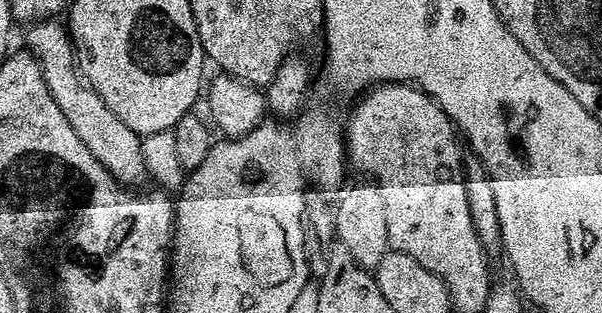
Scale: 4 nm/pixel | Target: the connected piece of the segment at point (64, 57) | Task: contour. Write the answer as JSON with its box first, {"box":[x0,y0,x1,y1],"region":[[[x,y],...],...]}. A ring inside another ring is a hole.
{"box":[28,20,151,188],"region":[[[57,20],[36,23],[30,29],[33,31],[29,34],[30,47],[28,46],[41,65],[41,72],[54,104],[75,132],[75,136],[79,136],[87,152],[91,152],[91,156],[95,156],[95,160],[99,160],[99,164],[103,164],[103,168],[111,172],[113,178],[126,188],[144,187],[141,185],[150,181],[151,175],[143,156],[142,139],[134,130],[127,128],[127,124],[123,124],[123,120],[119,120],[119,116],[115,116],[115,112],[107,108],[105,101],[79,77],[79,62],[73,53],[68,29],[59,23]]]}

